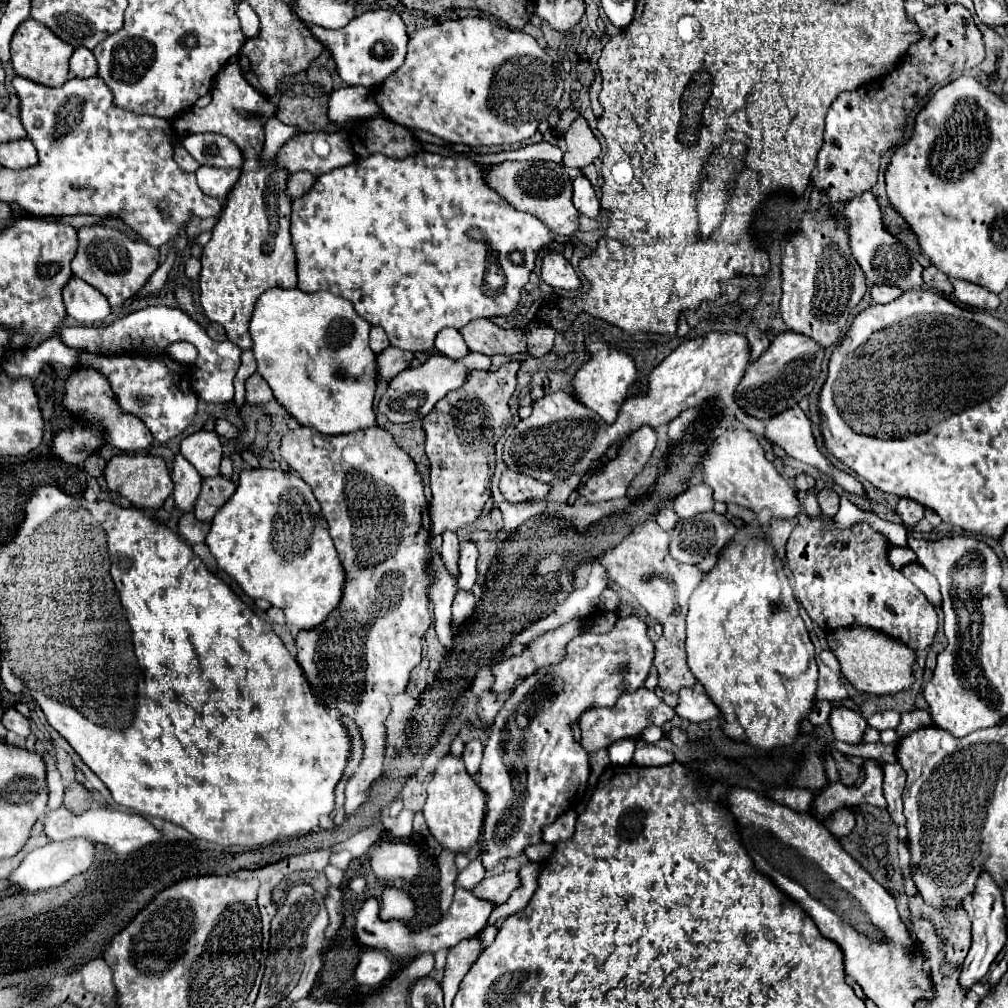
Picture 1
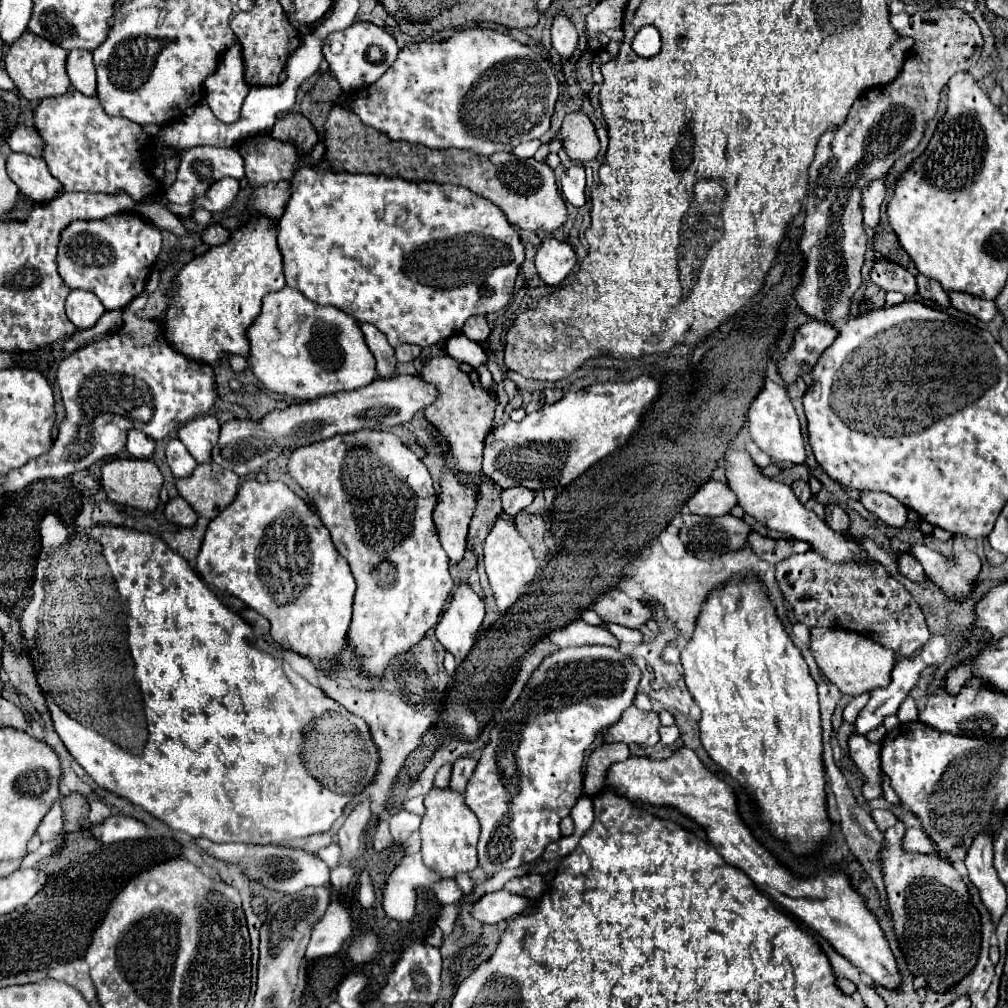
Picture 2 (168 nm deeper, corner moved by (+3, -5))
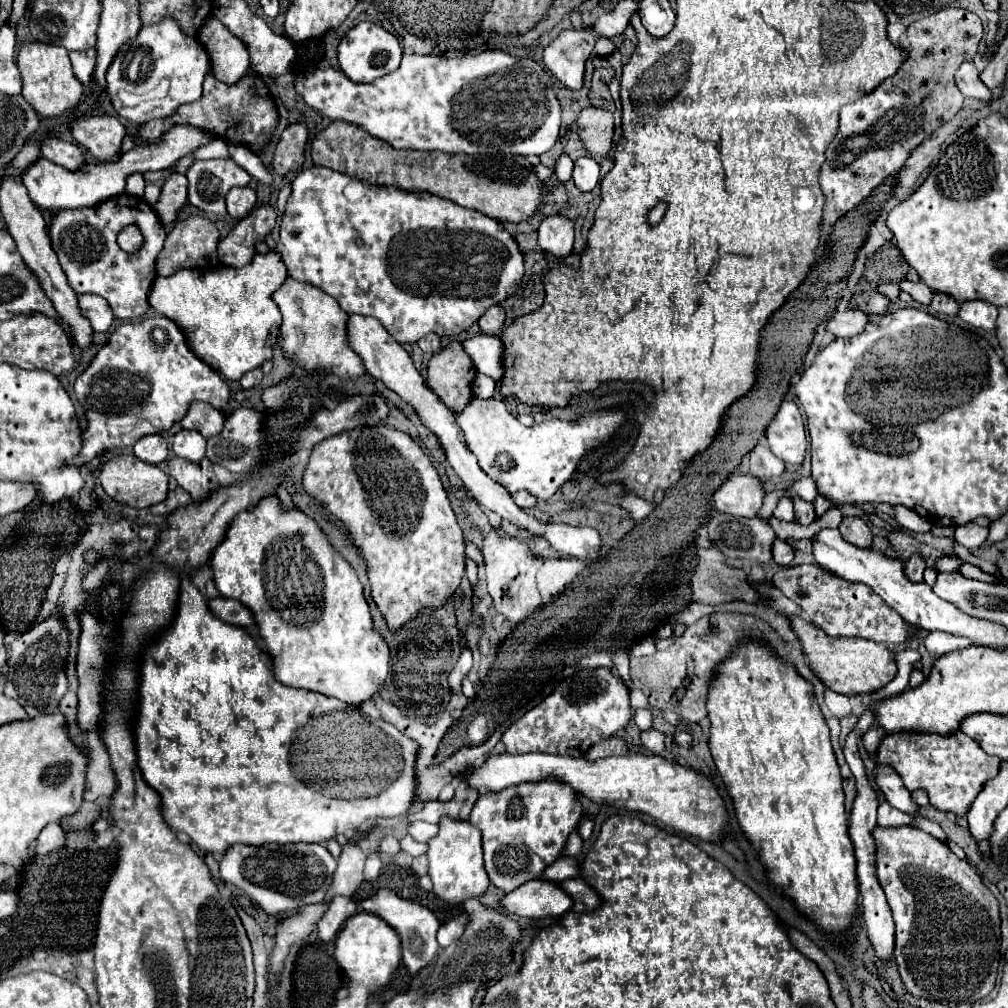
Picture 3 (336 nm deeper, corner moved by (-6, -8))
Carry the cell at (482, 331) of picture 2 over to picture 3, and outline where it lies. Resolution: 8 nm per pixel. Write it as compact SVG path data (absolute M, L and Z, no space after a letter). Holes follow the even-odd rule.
M500 305L490 307L490 309L480 317L478 325L480 325L480 331L482 331L482 333L486 333L486 335L496 335L496 333L502 329L502 325L504 325L504 309L502 309Z

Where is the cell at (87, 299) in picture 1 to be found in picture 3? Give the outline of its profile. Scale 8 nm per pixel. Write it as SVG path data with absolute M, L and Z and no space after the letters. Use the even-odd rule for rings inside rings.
M78 295L78 305L82 315L90 321L92 329L96 333L100 331L108 331L114 315L112 315L112 307L108 305L108 301L100 295Z

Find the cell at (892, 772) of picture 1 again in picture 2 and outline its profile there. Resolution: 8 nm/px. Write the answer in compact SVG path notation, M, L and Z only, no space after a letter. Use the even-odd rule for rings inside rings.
M899 822L883 832L883 882L887 908L893 922L899 948L913 976L923 976L925 986L945 994L971 974L981 952L981 916L971 904L969 886L953 868L937 854L907 852L901 848L905 824Z

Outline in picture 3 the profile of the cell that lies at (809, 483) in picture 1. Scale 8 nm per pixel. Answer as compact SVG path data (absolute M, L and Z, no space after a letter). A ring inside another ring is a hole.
M794 497L794 511L796 511L796 521L800 525L810 525L816 519L814 505L810 501L800 499L800 497Z

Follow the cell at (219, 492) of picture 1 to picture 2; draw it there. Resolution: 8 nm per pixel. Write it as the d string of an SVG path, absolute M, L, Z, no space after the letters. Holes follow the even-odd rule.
M197 464L191 476L175 478L175 488L203 518L219 516L235 498L239 476L217 464Z

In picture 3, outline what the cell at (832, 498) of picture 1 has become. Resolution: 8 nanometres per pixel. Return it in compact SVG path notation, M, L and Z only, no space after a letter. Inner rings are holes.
M844 517L838 529L844 535L844 539L848 539L848 543L852 543L856 547L870 547L872 545L870 527L860 517Z

